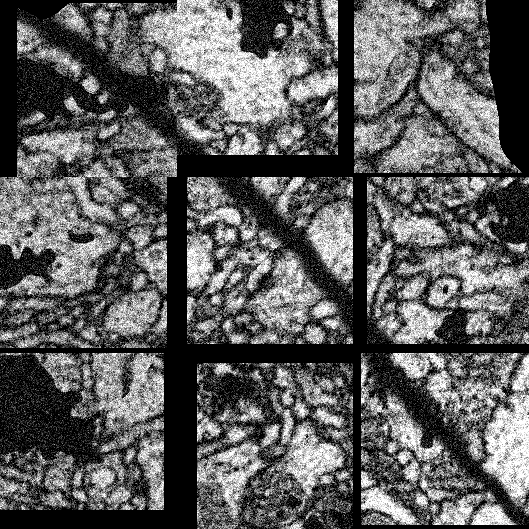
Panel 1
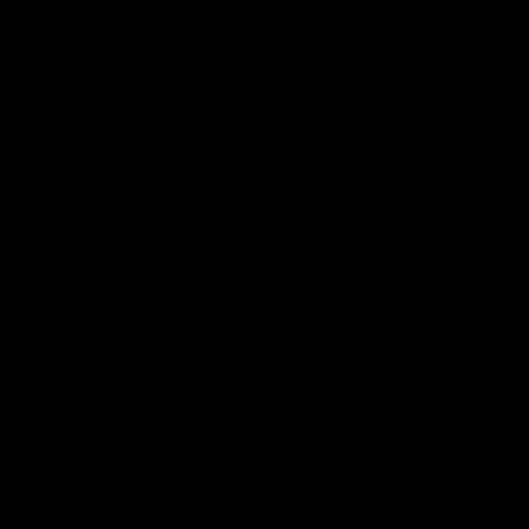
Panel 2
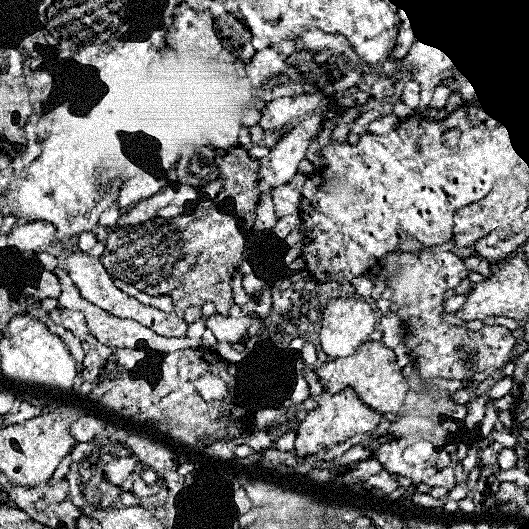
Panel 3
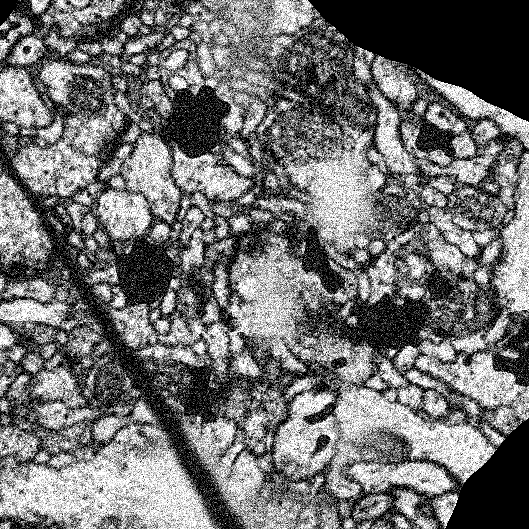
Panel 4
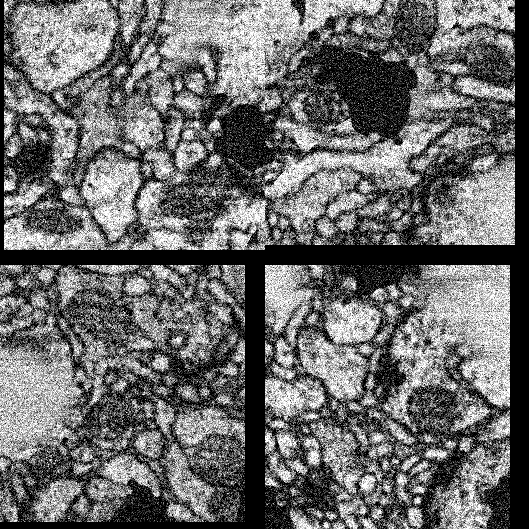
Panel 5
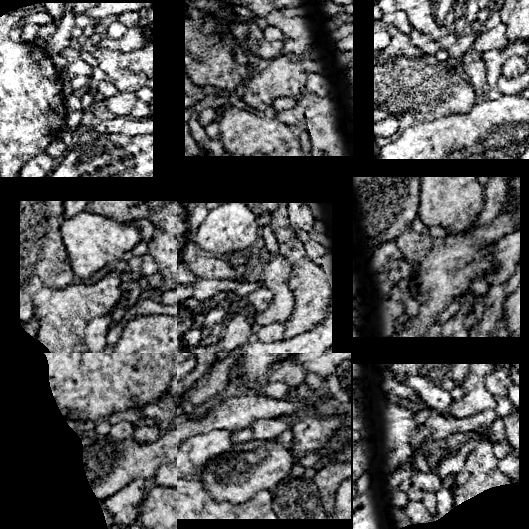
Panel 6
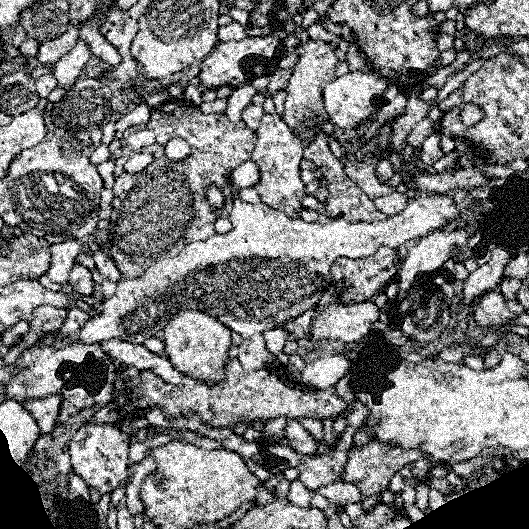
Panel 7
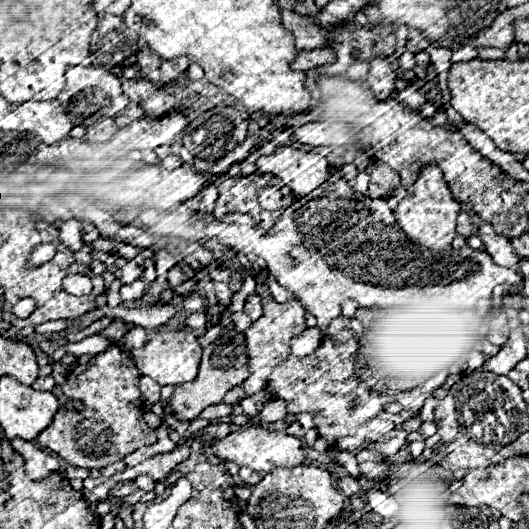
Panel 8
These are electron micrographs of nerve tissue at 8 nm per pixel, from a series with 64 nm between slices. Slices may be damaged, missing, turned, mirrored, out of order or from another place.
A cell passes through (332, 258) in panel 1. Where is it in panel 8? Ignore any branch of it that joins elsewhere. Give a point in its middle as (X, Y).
(427, 214)

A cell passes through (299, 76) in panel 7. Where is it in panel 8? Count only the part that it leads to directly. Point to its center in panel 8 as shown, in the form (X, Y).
(223, 365)

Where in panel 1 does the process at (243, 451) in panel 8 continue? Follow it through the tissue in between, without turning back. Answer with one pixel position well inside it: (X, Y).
(134, 398)

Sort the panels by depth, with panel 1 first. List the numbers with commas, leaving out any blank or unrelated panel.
1, 3, 4, 5, 6, 7, 8

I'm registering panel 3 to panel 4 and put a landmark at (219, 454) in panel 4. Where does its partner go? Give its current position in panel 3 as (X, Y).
(71, 272)

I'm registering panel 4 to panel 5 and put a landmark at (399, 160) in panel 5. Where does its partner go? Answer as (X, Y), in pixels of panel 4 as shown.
(53, 298)

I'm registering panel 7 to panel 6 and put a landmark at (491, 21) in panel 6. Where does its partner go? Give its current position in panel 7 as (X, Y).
(56, 238)

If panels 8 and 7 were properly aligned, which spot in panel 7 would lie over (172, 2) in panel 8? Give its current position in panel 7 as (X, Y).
(526, 407)

